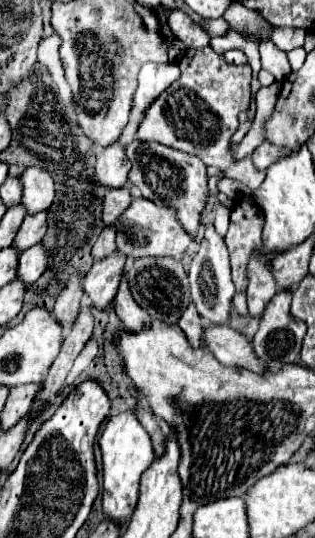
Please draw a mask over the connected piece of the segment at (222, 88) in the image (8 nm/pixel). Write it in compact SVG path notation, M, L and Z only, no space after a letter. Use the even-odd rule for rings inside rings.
M210 45L188 49L182 57L182 75L144 111L136 137L198 155L206 165L218 167L226 177L256 191L264 181L264 173L260 173L248 157L234 159L234 147L230 145L238 129L238 115L248 111L250 105L250 83L250 65L228 65Z

